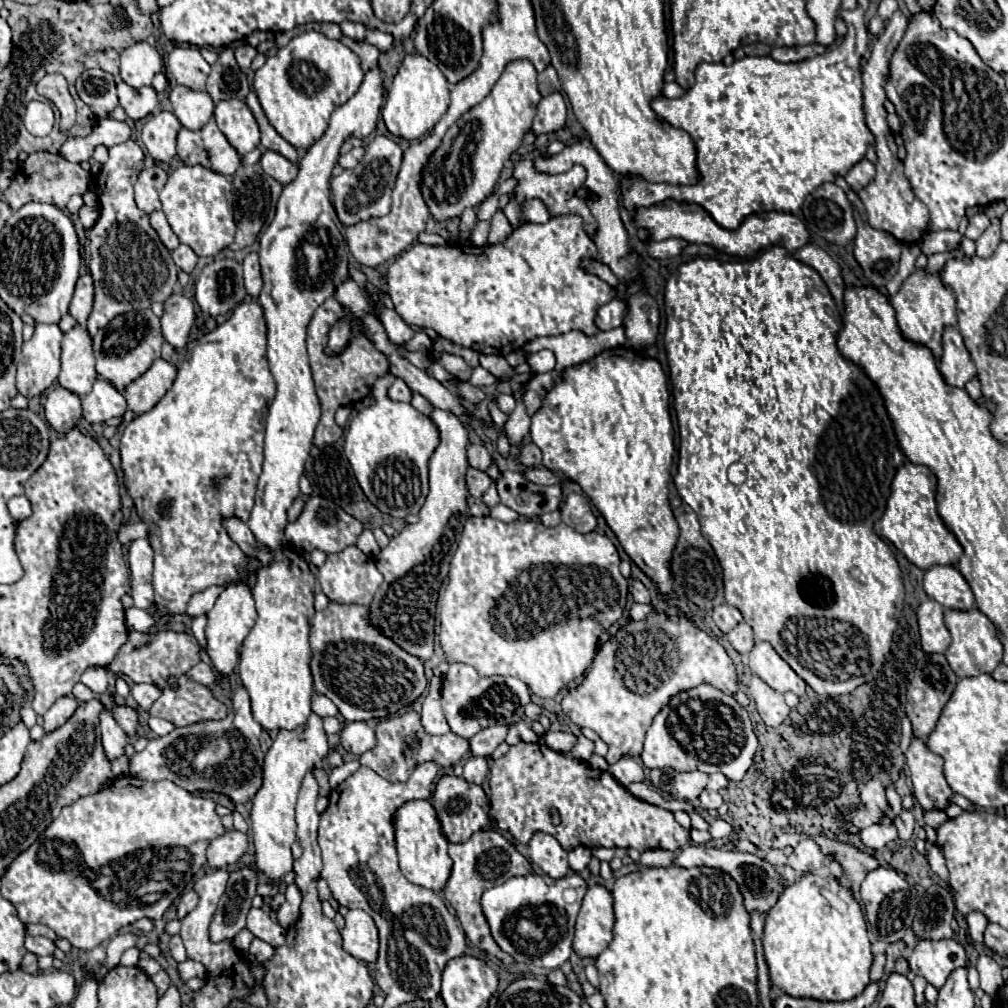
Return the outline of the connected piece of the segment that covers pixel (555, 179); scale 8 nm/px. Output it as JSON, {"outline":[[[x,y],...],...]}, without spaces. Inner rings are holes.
{"outline":[[[521,159],[515,163],[515,169],[513,169],[513,179],[517,181],[513,193],[511,193],[511,199],[507,203],[507,207],[503,209],[511,227],[517,229],[519,225],[523,225],[523,215],[521,215],[521,209],[523,209],[523,203],[527,199],[541,199],[545,203],[545,207],[549,209],[551,217],[561,217],[561,215],[569,215],[569,213],[575,213],[579,217],[583,217],[583,227],[587,233],[595,233],[597,229],[597,221],[593,219],[593,215],[589,213],[589,207],[585,205],[585,201],[581,201],[577,197],[577,189],[581,189],[583,181],[585,181],[585,169],[581,165],[573,167],[571,171],[567,173],[561,173],[561,175],[545,175],[541,171],[535,169],[535,163],[533,159]]]}

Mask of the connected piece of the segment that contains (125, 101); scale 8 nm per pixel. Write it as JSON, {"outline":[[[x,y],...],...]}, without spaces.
{"outline":[[[127,83],[117,85],[117,95],[119,95],[119,105],[125,109],[127,117],[131,119],[143,119],[149,113],[153,113],[159,105],[157,91],[153,87],[129,87]]]}

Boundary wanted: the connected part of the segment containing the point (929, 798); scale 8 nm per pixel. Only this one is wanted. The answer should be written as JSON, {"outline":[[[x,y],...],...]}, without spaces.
{"outline":[[[913,735],[905,751],[905,761],[913,781],[913,795],[919,805],[923,809],[945,809],[953,791],[947,785],[941,755],[933,755],[933,751],[925,747],[925,737],[917,739]]]}

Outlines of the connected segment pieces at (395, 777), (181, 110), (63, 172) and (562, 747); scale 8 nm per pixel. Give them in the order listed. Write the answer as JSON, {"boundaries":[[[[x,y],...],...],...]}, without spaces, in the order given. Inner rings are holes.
{"boundaries":[[[[409,711],[405,715],[389,717],[385,721],[381,721],[377,725],[375,733],[377,733],[377,747],[363,753],[359,757],[359,763],[373,769],[375,773],[379,773],[383,779],[387,779],[391,783],[407,781],[409,775],[413,773],[413,769],[425,761],[435,761],[439,767],[451,767],[457,761],[461,761],[469,749],[469,743],[455,733],[447,733],[441,737],[427,735],[421,727],[419,713],[415,713],[415,711]]],[[[175,85],[169,93],[169,101],[181,125],[193,131],[201,129],[215,109],[215,103],[207,91],[193,91],[185,85]]],[[[31,153],[23,163],[21,175],[25,181],[13,181],[11,187],[7,191],[3,191],[3,199],[15,211],[29,201],[53,203],[63,209],[67,205],[67,201],[71,199],[71,195],[83,195],[89,187],[89,173],[87,171],[83,171],[79,165],[69,163],[61,155],[53,155],[53,153]],[[85,177],[87,177],[87,185],[85,185]]],[[[547,731],[539,743],[547,745],[549,749],[555,751],[571,751],[577,745],[577,737],[573,733],[565,733],[565,731]]]]}

